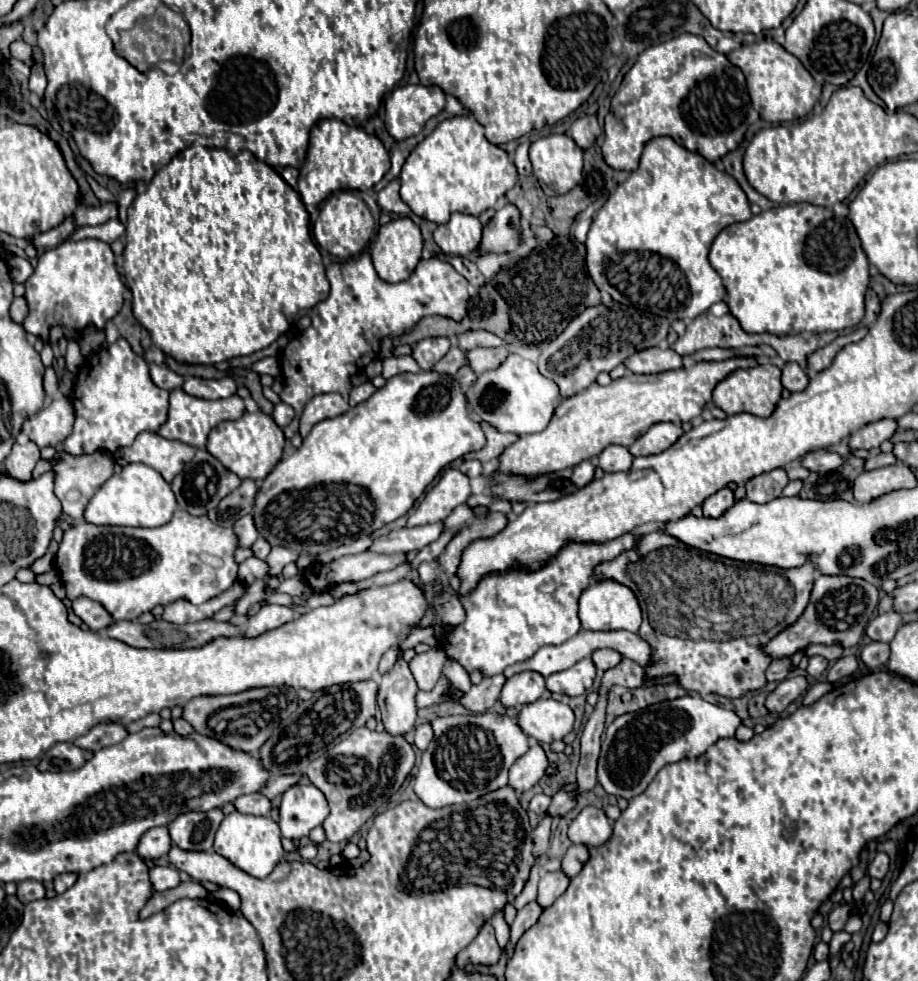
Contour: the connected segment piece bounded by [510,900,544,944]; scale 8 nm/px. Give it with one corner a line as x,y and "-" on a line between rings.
534,900
534,902
528,902
528,904
516,914
516,918
514,918
514,924
512,924
512,930
510,930
510,942
516,944
516,942
520,940
520,936
538,922
538,918
540,918
542,912
544,912
544,908
542,908
536,900

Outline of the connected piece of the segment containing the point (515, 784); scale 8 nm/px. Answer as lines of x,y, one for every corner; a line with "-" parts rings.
536,744
520,760
514,762
514,766
510,770
510,786
520,792
530,790
532,786
536,786
540,782
540,778
546,774
546,770
548,770
546,752
542,750
540,744

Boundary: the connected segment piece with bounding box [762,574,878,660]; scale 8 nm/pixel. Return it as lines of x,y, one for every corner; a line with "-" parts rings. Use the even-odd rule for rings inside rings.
824,574
816,576
810,602
802,616
776,634
770,642
762,646
764,654
770,660
792,658
796,652
804,652
810,644
840,644
842,648
852,648
858,644
860,636
864,634
864,626
868,624
870,616
878,606
878,588
870,582
860,582
860,578
828,578

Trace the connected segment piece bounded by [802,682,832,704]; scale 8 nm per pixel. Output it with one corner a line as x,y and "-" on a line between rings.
816,682
812,688
808,688
806,696
804,696
804,704
814,704
816,700
820,700
824,694
828,694
832,690
832,684
830,682

